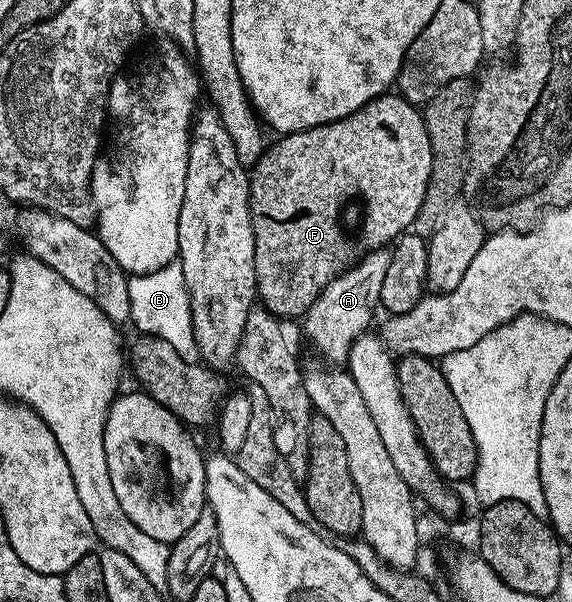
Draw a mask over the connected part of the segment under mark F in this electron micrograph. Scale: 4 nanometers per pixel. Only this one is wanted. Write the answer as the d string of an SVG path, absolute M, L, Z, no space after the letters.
M400 93L383 94L378 99L373 99L367 105L363 105L363 109L359 109L355 113L351 113L350 115L348 115L347 117L343 117L339 121L331 121L330 123L324 123L323 125L312 127L311 129L307 129L306 131L296 131L295 133L291 133L290 135L281 135L278 140L278 143L270 142L268 146L266 146L265 151L259 157L259 161L257 163L254 163L251 168L251 174L249 177L249 212L251 213L253 232L255 233L255 277L257 278L257 299L259 300L260 306L268 310L270 314L276 316L277 319L281 321L287 321L287 319L295 318L296 315L296 319L298 317L304 316L305 311L311 308L312 303L315 302L316 298L319 297L321 293L323 293L325 288L327 288L328 283L350 266L351 260L349 260L349 258L351 258L353 255L353 247L351 244L349 244L348 237L345 236L343 232L341 232L341 229L343 230L342 212L343 210L345 210L346 204L348 204L350 201L358 199L363 204L363 218L360 220L359 230L361 229L361 235L363 238L365 238L366 248L384 248L386 245L392 244L394 240L396 240L402 233L408 232L410 228L412 228L413 222L415 221L415 213L419 213L419 206L421 206L421 204L423 203L423 196L427 191L428 178L431 175L431 141L430 137L427 134L424 114L420 110L418 110L418 108L414 106L414 104L408 103Z

